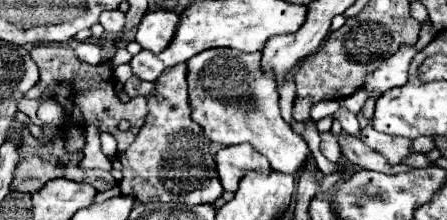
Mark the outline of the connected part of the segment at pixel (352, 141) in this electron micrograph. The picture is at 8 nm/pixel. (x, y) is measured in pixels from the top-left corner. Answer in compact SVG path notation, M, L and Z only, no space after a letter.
M345 132L341 134L333 134L341 146L341 152L343 156L359 166L359 168L365 168L365 170L377 170L377 172L383 172L383 174L393 174L393 172L405 172L409 170L409 166L403 166L403 164L385 164L383 156L377 156L377 152L373 152L367 144L363 144L359 138L355 136L349 136Z

